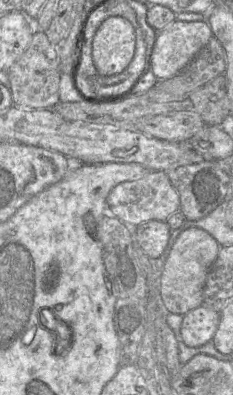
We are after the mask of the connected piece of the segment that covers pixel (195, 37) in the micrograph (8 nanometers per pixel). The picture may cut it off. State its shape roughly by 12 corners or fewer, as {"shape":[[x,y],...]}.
{"shape":[[173,21],[155,35],[150,71],[181,72],[212,37],[203,21]]}

